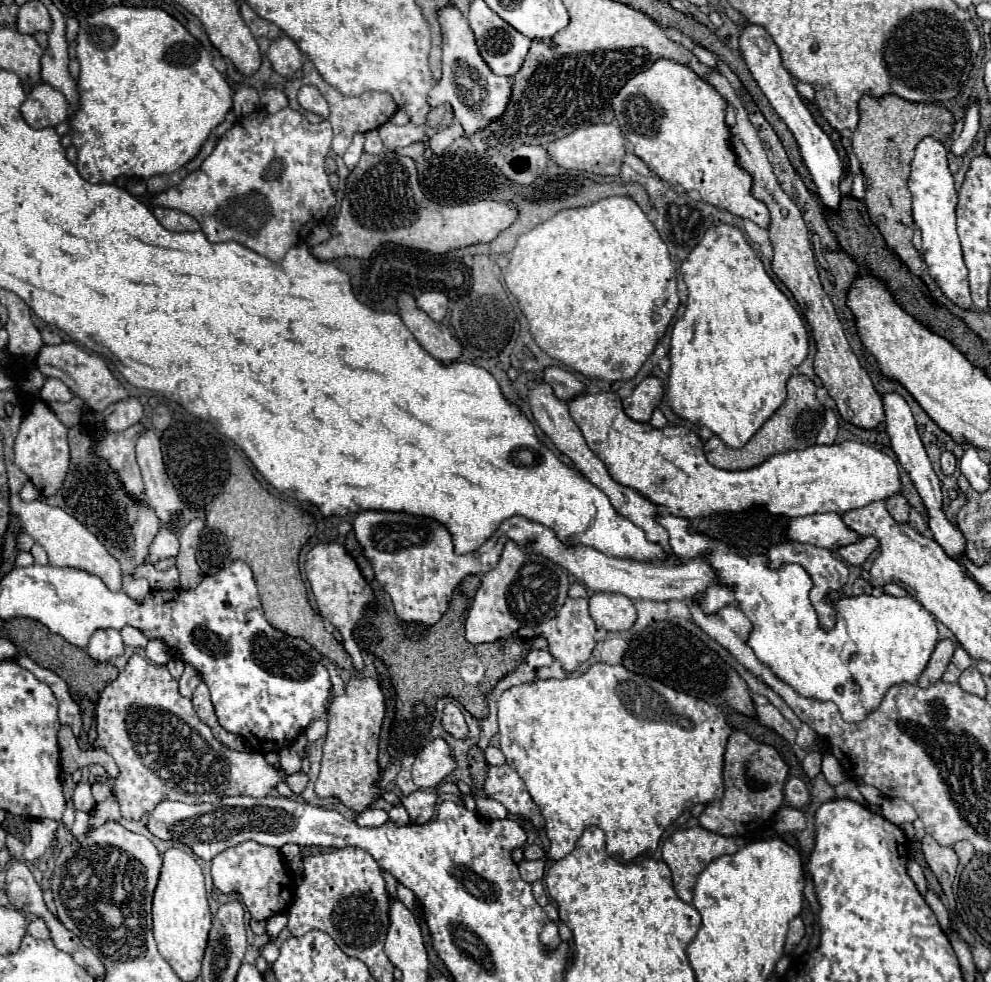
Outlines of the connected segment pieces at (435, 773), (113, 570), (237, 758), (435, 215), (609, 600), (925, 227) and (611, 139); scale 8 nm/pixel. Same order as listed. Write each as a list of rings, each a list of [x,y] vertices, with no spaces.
[[[441,736],[433,738],[415,758],[413,764],[413,782],[419,788],[433,788],[445,780],[457,768],[455,756],[447,740]]]
[[[11,496],[11,514],[19,516],[25,532],[29,532],[35,538],[35,542],[47,550],[51,566],[71,566],[71,568],[85,570],[89,574],[99,576],[107,584],[109,590],[113,590],[113,592],[121,590],[123,572],[121,572],[121,566],[117,564],[117,560],[105,550],[105,546],[97,540],[95,534],[91,534],[81,522],[77,522],[65,510],[49,506],[41,500],[23,502],[19,496]]]
[[[137,654],[129,658],[127,666],[119,672],[119,676],[101,692],[95,710],[95,722],[97,722],[95,744],[107,750],[115,758],[121,770],[115,780],[107,778],[107,782],[113,786],[113,794],[119,800],[123,818],[139,820],[141,816],[151,812],[161,800],[199,804],[199,802],[217,802],[225,796],[261,798],[267,796],[275,788],[275,784],[283,780],[283,776],[265,762],[263,754],[235,752],[217,742],[211,734],[211,728],[197,718],[191,700],[179,694],[177,680],[171,678],[169,670],[165,666],[151,664]]]
[[[385,152],[381,156],[363,154],[359,164],[347,176],[343,204],[337,224],[331,228],[331,238],[311,248],[311,252],[317,260],[325,262],[345,256],[371,258],[377,248],[391,242],[429,254],[447,254],[457,248],[495,240],[499,232],[513,224],[515,216],[515,208],[489,200],[459,206],[437,206],[421,194],[413,158],[399,156],[395,152]]]
[[[611,592],[593,594],[589,598],[589,612],[597,628],[609,632],[629,630],[637,620],[637,610],[633,602],[627,596],[611,594]]]
[[[923,138],[917,144],[915,158],[911,162],[911,176],[909,176],[909,190],[913,194],[913,220],[921,228],[923,236],[923,260],[927,262],[927,270],[931,278],[939,284],[945,296],[957,304],[959,308],[973,308],[969,296],[969,282],[967,282],[967,268],[961,256],[961,244],[955,230],[955,206],[957,206],[957,190],[953,182],[953,174],[947,166],[947,150],[939,140]]]
[[[593,124],[587,128],[577,128],[567,138],[551,142],[547,152],[561,168],[583,170],[597,176],[617,176],[621,172],[621,164],[625,156],[625,138],[619,126],[615,124]]]

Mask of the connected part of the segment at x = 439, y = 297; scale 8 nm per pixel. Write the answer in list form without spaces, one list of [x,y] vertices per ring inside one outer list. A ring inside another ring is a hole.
[[[423,292],[417,298],[417,308],[421,308],[431,320],[441,322],[447,314],[447,296],[443,292]]]

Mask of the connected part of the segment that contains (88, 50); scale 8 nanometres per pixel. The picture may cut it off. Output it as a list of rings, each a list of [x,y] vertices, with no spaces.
[[[119,4],[119,6],[105,8],[97,14],[89,16],[87,22],[81,24],[81,28],[79,28],[77,58],[79,58],[79,64],[81,64],[81,76],[77,80],[79,104],[81,106],[71,118],[71,138],[73,138],[73,146],[79,152],[77,172],[81,174],[81,178],[85,178],[91,184],[111,184],[119,176],[151,178],[155,174],[171,174],[171,172],[179,170],[189,160],[193,160],[193,156],[197,156],[197,152],[201,150],[201,146],[209,138],[209,132],[213,132],[213,128],[217,128],[217,124],[221,124],[221,120],[225,120],[225,114],[231,110],[233,92],[231,92],[229,84],[225,82],[223,74],[213,66],[211,54],[203,48],[203,44],[197,38],[193,38],[175,18],[171,18],[161,8],[131,8],[131,6]]]

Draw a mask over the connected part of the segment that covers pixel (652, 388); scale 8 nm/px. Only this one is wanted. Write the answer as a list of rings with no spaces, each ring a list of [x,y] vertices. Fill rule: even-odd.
[[[647,376],[641,384],[623,400],[623,410],[637,422],[649,422],[653,410],[663,398],[663,382],[655,376]]]

